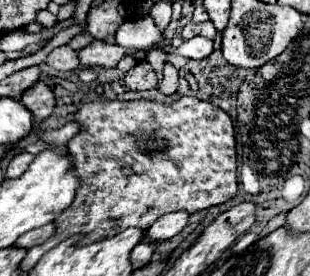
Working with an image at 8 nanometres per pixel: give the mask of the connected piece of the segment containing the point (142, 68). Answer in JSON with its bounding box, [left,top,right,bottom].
[125,61,157,91]

